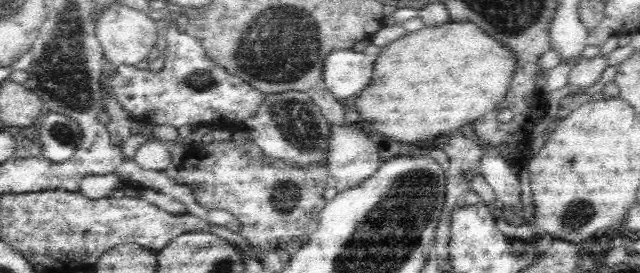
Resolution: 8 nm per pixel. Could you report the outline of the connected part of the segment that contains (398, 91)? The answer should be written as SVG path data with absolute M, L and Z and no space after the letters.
M450 21L444 26L425 24L424 28L408 32L382 48L374 66L372 83L358 95L356 106L360 116L388 138L400 142L428 140L434 136L445 139L459 132L462 124L474 123L504 101L518 62L518 54L512 48L488 36L488 32L480 30L474 22Z

